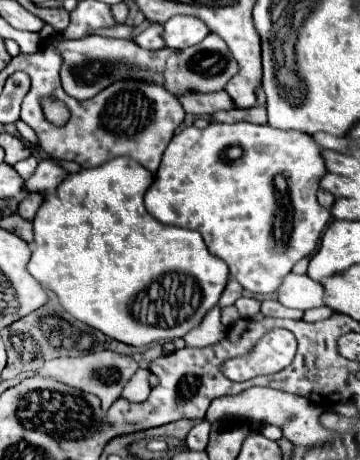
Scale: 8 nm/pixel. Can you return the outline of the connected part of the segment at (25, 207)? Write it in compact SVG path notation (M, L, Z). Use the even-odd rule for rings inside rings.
M26 193L26 197L18 205L18 211L26 219L34 219L34 215L36 215L38 207L42 205L42 201L44 201L44 193Z

